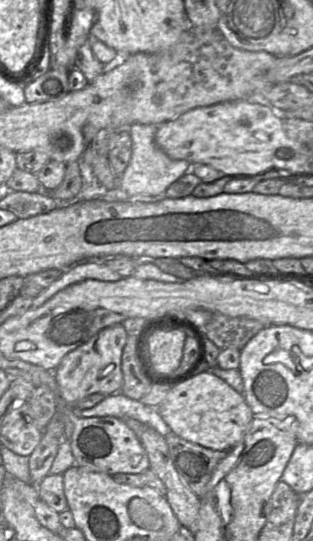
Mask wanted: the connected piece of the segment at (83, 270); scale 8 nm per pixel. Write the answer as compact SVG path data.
M87 263L76 265L63 271L62 275L57 280L55 280L49 287L42 290L41 294L33 299L31 309L39 308L59 291L72 284L87 279L115 282L121 278L122 276L113 271L107 264Z

